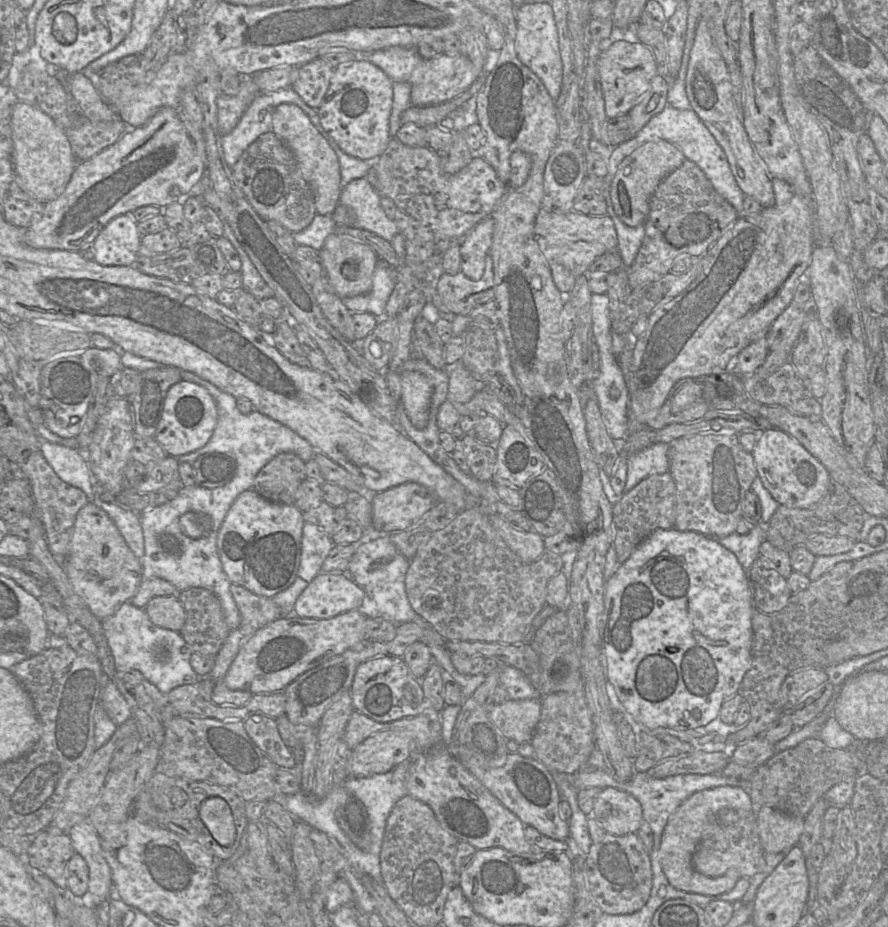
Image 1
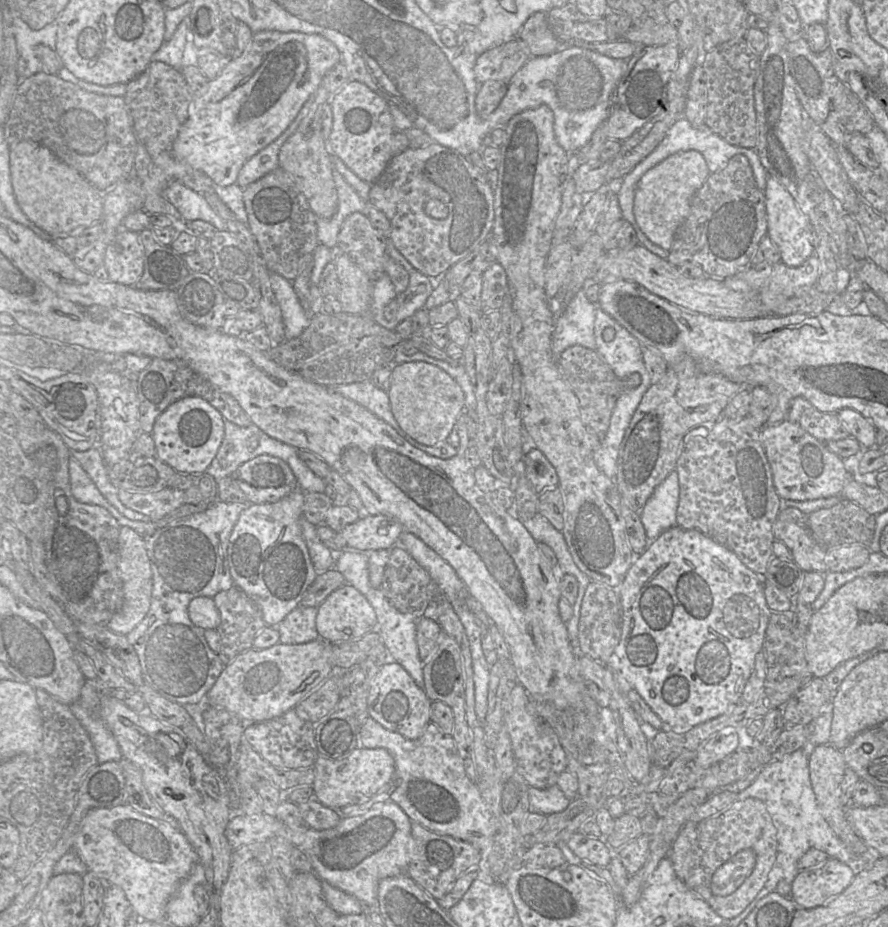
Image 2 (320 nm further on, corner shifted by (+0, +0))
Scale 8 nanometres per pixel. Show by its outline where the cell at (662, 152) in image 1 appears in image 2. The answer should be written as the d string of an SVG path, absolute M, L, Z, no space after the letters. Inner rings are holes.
M689 150L670 155L641 177L635 191L633 213L637 225L651 242L664 250L671 249L677 229L690 213L693 196L709 175L703 155Z

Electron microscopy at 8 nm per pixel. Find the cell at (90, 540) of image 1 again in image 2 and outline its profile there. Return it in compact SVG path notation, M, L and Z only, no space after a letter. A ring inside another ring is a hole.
M121 526L118 538L119 571L123 583L123 604L107 624L111 631L126 635L146 616L150 608L153 588L152 570L145 538L127 526Z

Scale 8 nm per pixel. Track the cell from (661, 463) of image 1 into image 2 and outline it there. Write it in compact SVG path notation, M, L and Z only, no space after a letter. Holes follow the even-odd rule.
M675 469L655 488L639 512L649 540L655 540L667 529L677 526L679 495L679 476Z

